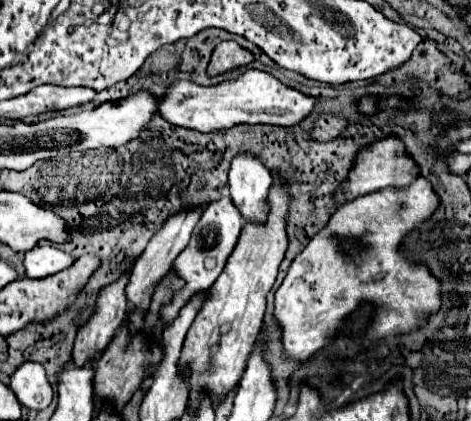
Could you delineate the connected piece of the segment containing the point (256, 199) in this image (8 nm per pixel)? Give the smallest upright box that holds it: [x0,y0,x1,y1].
[228,153,272,223]

